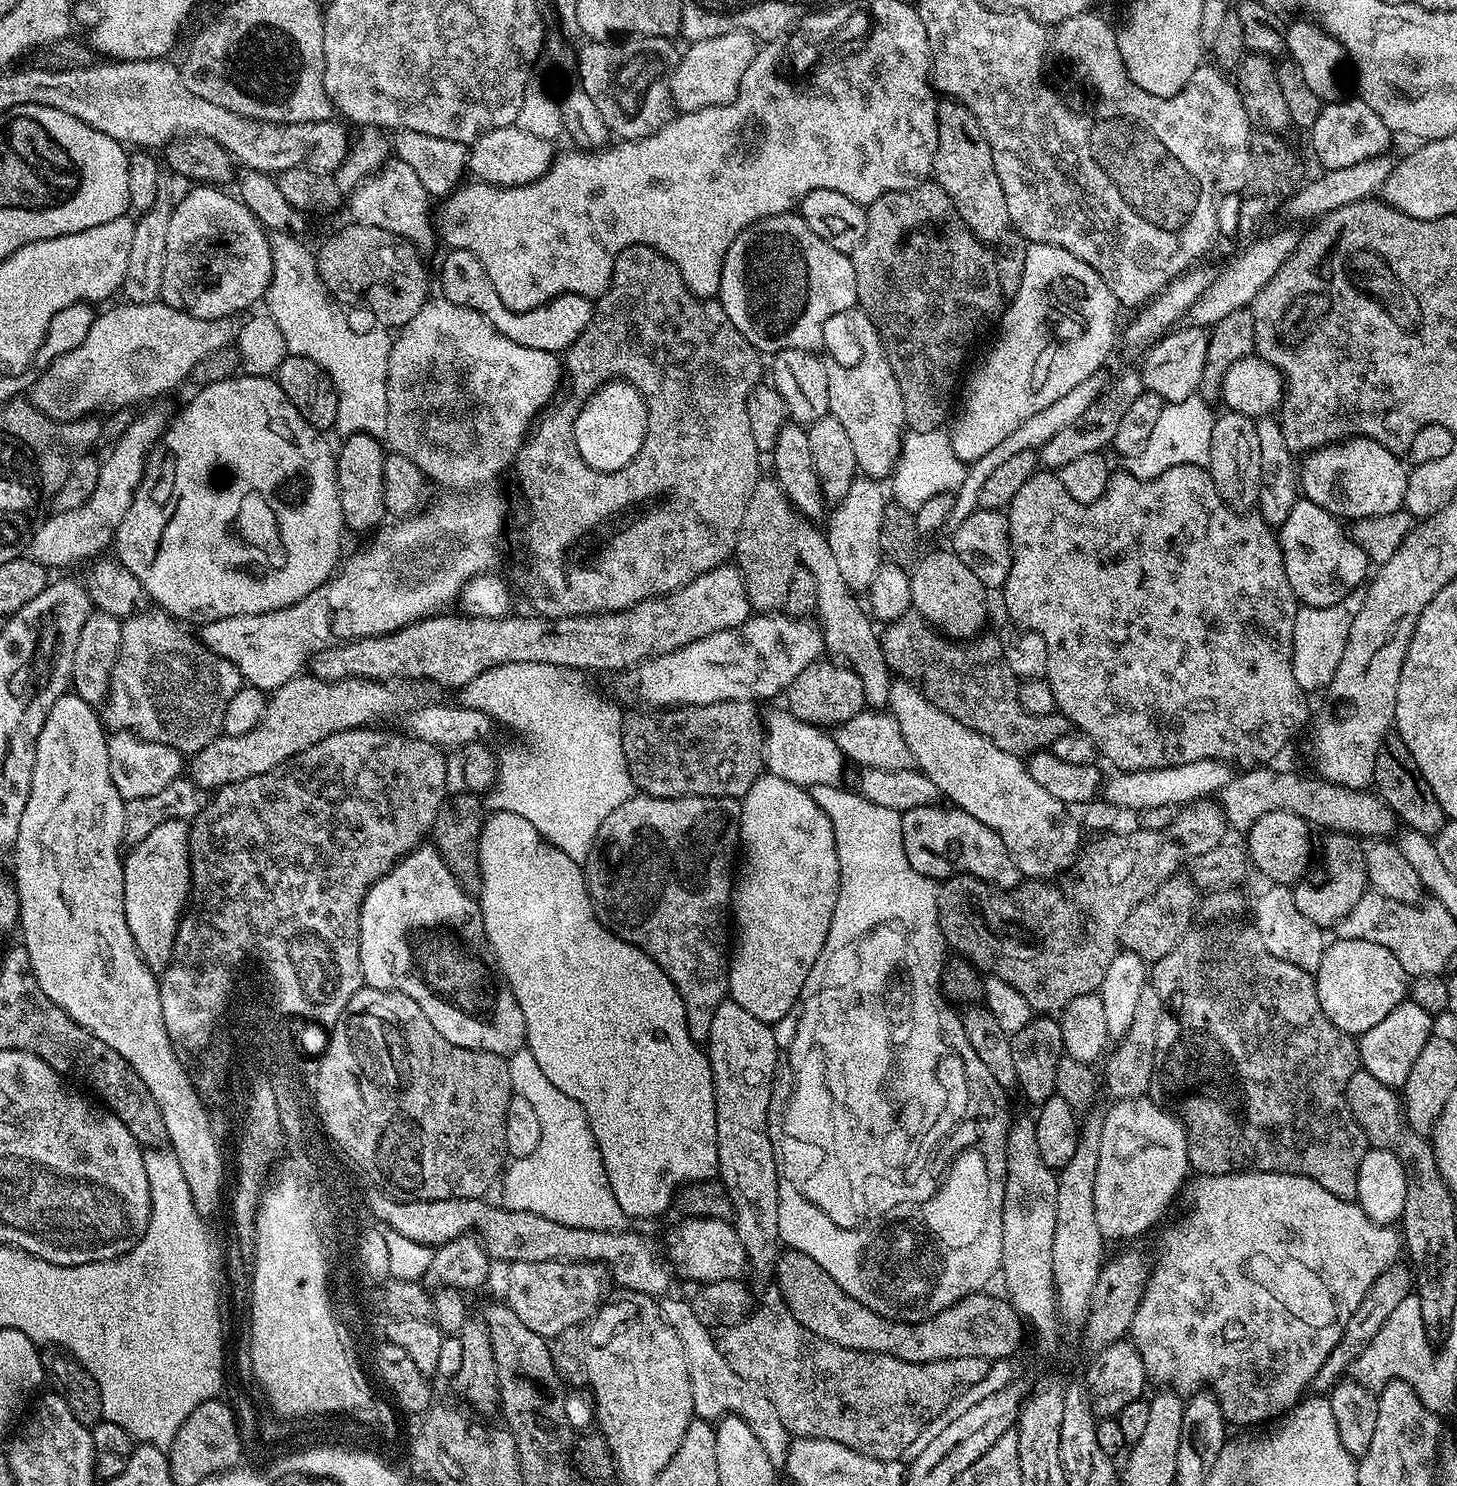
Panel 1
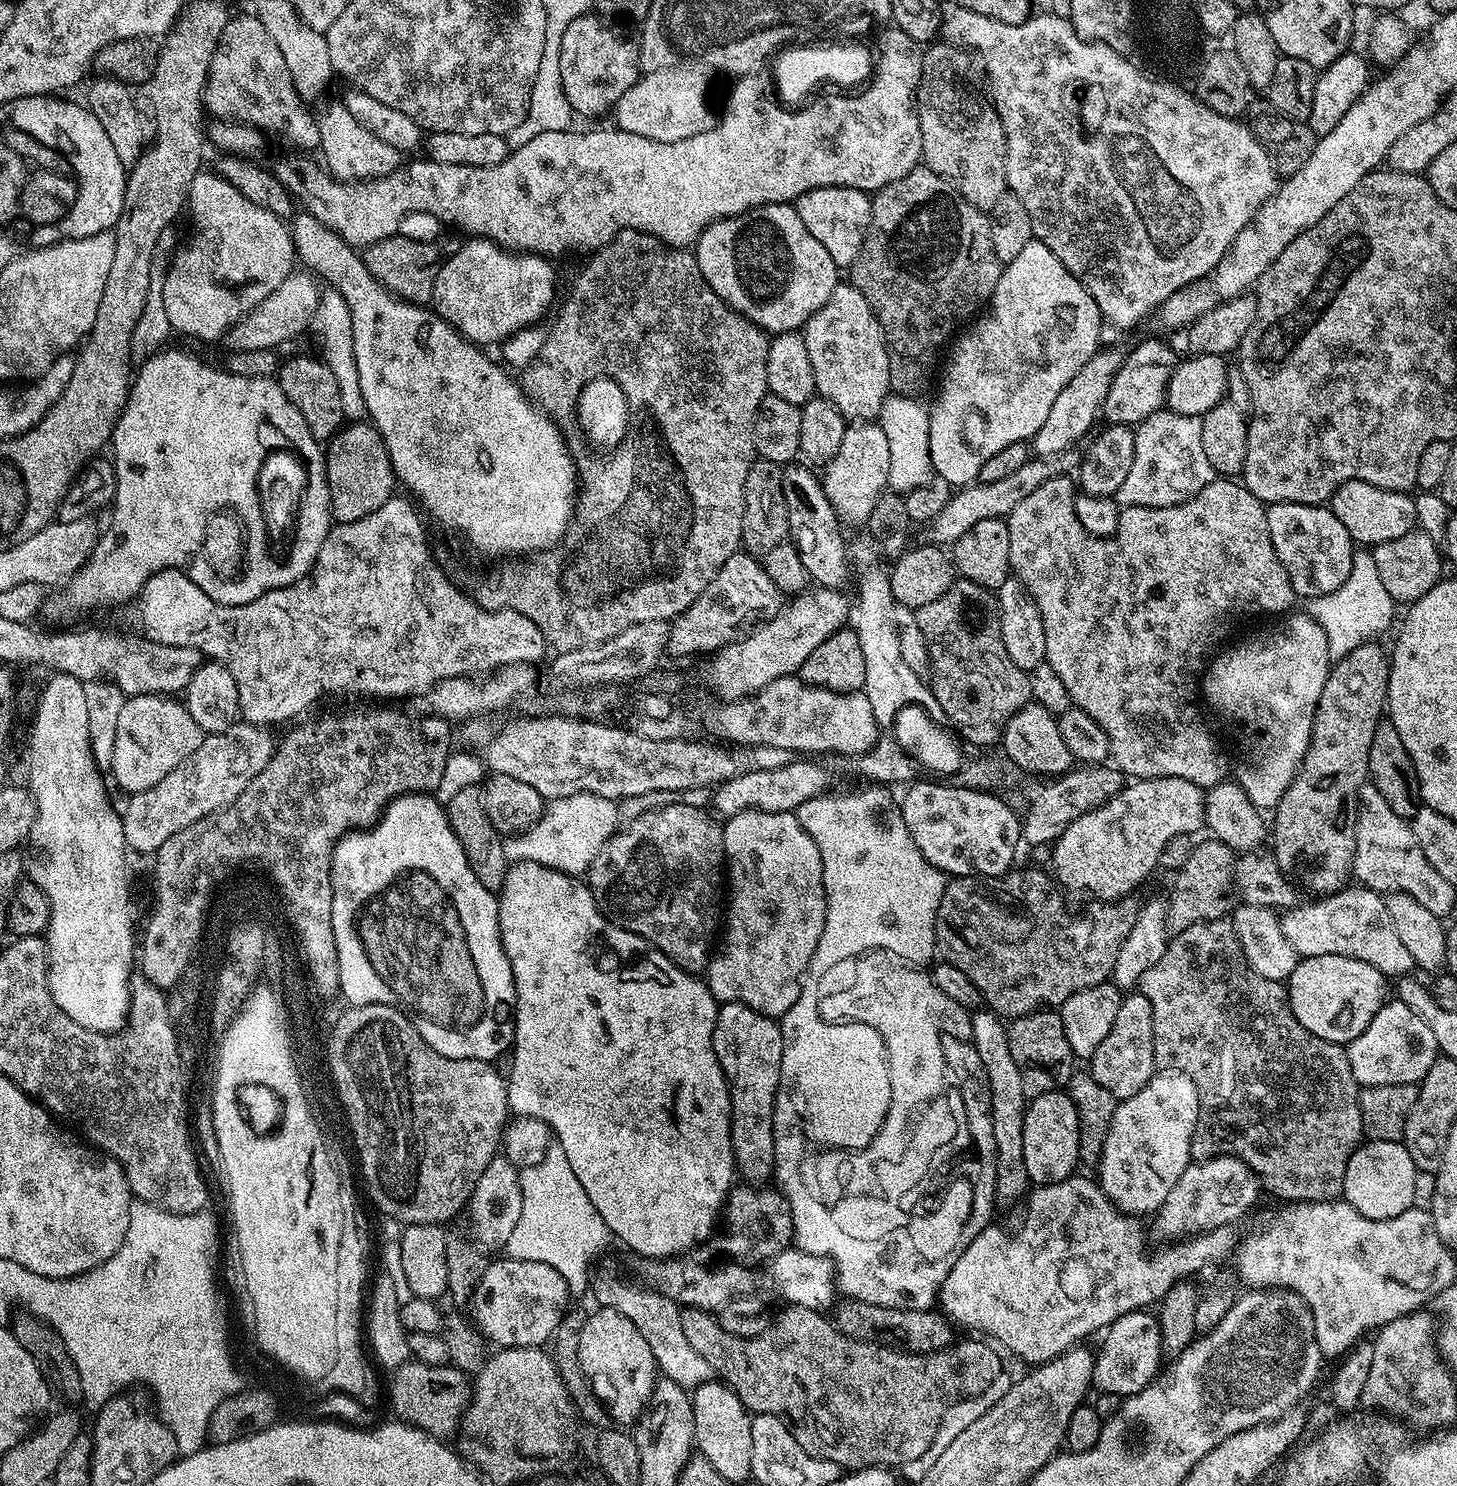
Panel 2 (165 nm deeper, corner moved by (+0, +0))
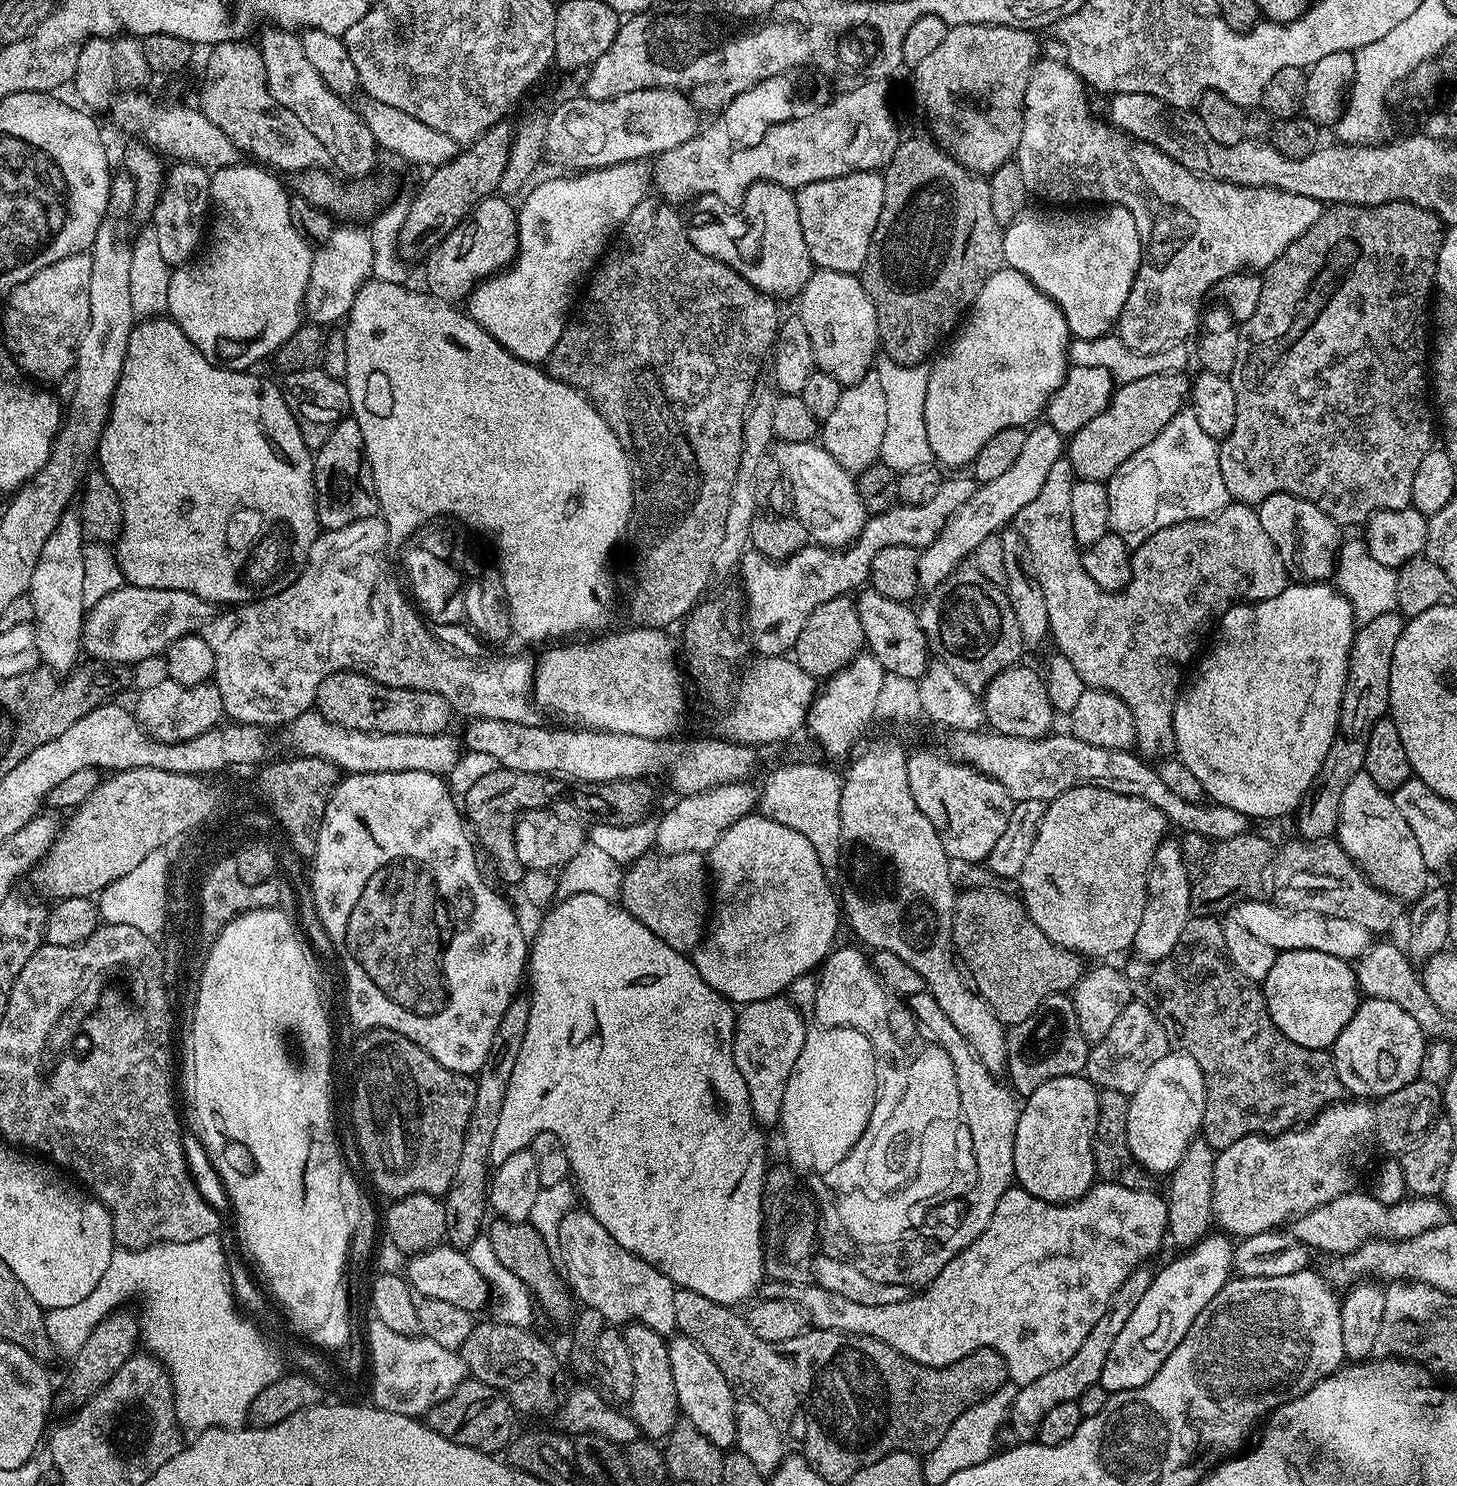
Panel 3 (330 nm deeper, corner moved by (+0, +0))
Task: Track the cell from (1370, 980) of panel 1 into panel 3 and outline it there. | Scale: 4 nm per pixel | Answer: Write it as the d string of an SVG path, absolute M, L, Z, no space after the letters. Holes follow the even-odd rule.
M1322 950L1279 953L1274 966L1270 966L1270 974L1262 982L1262 991L1274 1026L1290 1042L1325 1050L1331 1049L1346 1022L1354 1018L1354 1010L1362 999L1355 967L1342 958L1334 958L1334 954L1322 954Z

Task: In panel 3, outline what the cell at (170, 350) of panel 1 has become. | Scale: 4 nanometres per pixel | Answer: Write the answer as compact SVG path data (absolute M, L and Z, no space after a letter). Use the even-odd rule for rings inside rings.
M352 222L343 223L342 226L333 227L327 242L319 245L312 254L310 282L306 282L303 315L313 324L339 325L347 317L358 290L372 275L374 251L371 250L368 232Z

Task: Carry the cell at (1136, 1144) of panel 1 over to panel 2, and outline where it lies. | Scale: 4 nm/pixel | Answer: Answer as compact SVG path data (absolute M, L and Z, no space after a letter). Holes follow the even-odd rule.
M1157 1071L1156 1075L1146 1082L1138 1094L1119 1101L1114 1110L1114 1118L1110 1122L1110 1130L1106 1134L1106 1146L1102 1150L1102 1158L1098 1165L1098 1183L1100 1189L1118 1206L1127 1212L1128 1215L1137 1218L1144 1218L1144 1215L1155 1214L1166 1202L1166 1194L1174 1190L1174 1182L1182 1178L1182 1170L1192 1160L1190 1142L1194 1134L1194 1126L1198 1122L1198 1090L1194 1082L1185 1072Z

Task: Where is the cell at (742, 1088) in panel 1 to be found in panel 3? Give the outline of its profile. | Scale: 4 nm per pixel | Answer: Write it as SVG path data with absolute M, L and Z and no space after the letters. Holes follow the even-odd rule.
M787 995L771 996L758 1002L750 1002L739 1009L736 1018L736 1029L732 1035L732 1057L734 1066L738 1066L738 1074L746 1082L746 1090L750 1094L750 1110L757 1124L765 1130L775 1129L780 1123L782 1098L786 1098L786 1082L798 1062L798 1054L802 1054L804 1039L809 1025L804 1024L804 1016L788 1001Z

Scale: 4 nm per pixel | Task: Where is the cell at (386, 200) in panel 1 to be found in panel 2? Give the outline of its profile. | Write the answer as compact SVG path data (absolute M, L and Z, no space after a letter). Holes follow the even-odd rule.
M343 103L332 104L324 113L319 113L318 123L320 125L320 147L324 152L322 164L327 171L331 172L338 180L377 180L386 174L390 174L402 163L402 153L382 142L370 131L366 130L344 108Z

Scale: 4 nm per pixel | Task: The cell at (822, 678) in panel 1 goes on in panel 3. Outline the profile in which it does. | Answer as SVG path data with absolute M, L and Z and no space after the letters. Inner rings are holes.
M845 594L838 598L830 598L828 602L822 602L822 606L818 606L814 614L810 614L810 622L806 622L806 626L802 626L802 634L798 634L794 659L798 666L802 666L802 670L806 670L806 674L814 678L827 678L845 668L854 657L861 655L864 647L862 622L856 613L856 601L851 595Z

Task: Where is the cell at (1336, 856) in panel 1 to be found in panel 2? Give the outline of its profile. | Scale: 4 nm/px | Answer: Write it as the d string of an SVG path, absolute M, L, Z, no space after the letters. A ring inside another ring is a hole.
M1367 640L1329 667L1326 686L1322 686L1322 698L1318 698L1318 706L1314 710L1310 746L1296 776L1290 786L1286 786L1274 809L1276 817L1272 820L1270 848L1278 866L1297 881L1300 879L1312 894L1320 898L1344 891L1354 876L1352 863L1356 841L1356 804L1360 801L1361 786L1369 779L1370 741L1374 739L1374 730L1385 715L1388 703L1390 656L1386 648L1376 643L1380 642Z

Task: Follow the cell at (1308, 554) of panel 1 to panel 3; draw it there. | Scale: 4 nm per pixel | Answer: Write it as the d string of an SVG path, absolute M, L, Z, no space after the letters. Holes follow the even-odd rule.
M1279 492L1268 496L1258 506L1262 530L1270 534L1270 542L1278 546L1282 562L1289 577L1301 584L1319 584L1333 579L1336 570L1336 556L1342 543L1341 525L1336 524L1318 506L1297 496Z

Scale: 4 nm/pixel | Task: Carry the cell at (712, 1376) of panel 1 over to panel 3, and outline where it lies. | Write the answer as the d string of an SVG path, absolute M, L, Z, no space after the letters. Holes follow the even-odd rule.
M571 1210L565 1214L557 1228L555 1243L560 1246L558 1256L566 1273L568 1287L583 1307L598 1310L604 1321L612 1326L635 1322L648 1326L665 1338L677 1331L674 1318L676 1285L666 1278L666 1274L650 1266L650 1262L630 1254L630 1250L622 1250L622 1246L618 1246L618 1242L606 1234L602 1222L595 1220L588 1211Z

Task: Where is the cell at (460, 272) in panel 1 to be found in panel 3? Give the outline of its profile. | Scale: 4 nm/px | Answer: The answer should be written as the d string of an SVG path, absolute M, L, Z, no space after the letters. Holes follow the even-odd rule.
M499 194L486 197L452 233L427 253L424 280L431 295L449 302L463 301L480 281L504 271L512 263L518 246L517 209L508 204L511 203Z

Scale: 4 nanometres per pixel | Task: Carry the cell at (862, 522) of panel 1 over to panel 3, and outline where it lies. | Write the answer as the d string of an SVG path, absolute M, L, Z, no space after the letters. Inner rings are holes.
M875 371L865 374L857 384L849 384L834 406L834 414L822 421L818 436L825 450L848 472L859 474L880 460L882 438L886 435L886 394Z

